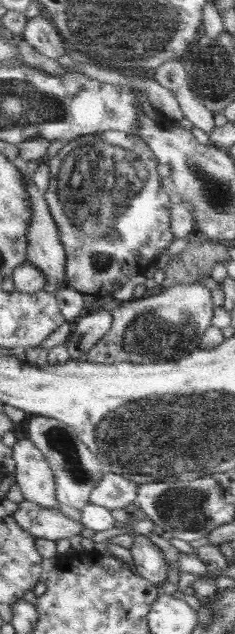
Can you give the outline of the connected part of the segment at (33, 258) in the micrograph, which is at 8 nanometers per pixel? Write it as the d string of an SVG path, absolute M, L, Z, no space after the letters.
M25 170L29 197L33 202L33 219L29 221L28 260L46 275L46 283L64 283L68 254L62 245L60 229L53 218L45 194L38 189Z

